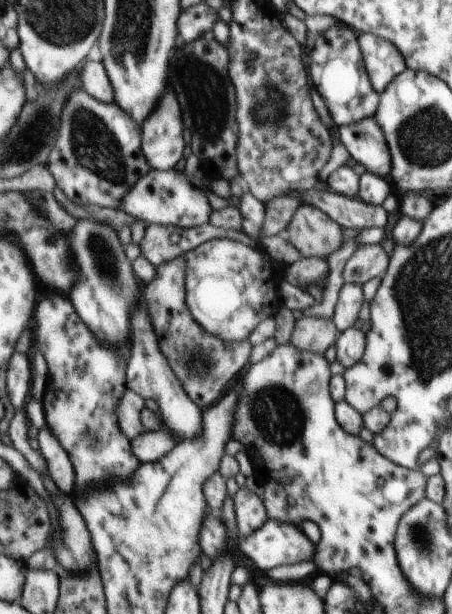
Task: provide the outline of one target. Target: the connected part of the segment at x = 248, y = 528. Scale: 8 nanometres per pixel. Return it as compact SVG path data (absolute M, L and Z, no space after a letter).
M246 487L238 489L234 500L237 529L241 538L251 535L268 520L262 498Z

